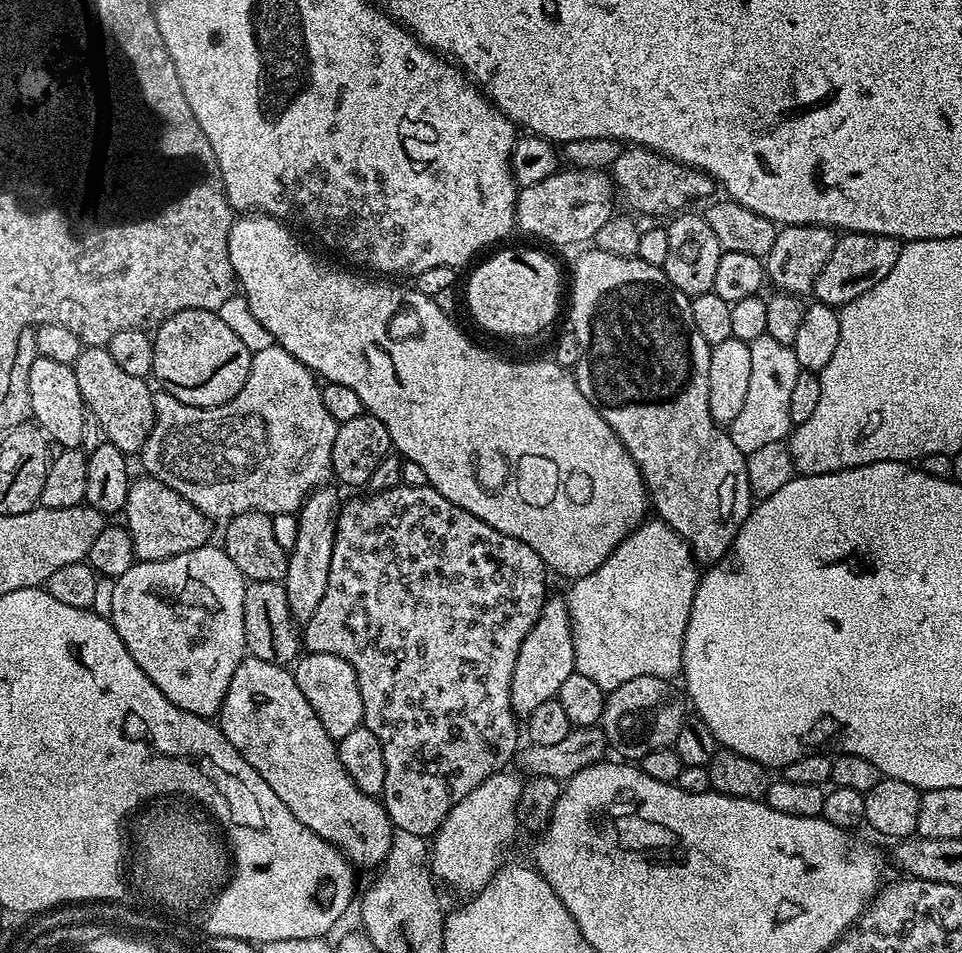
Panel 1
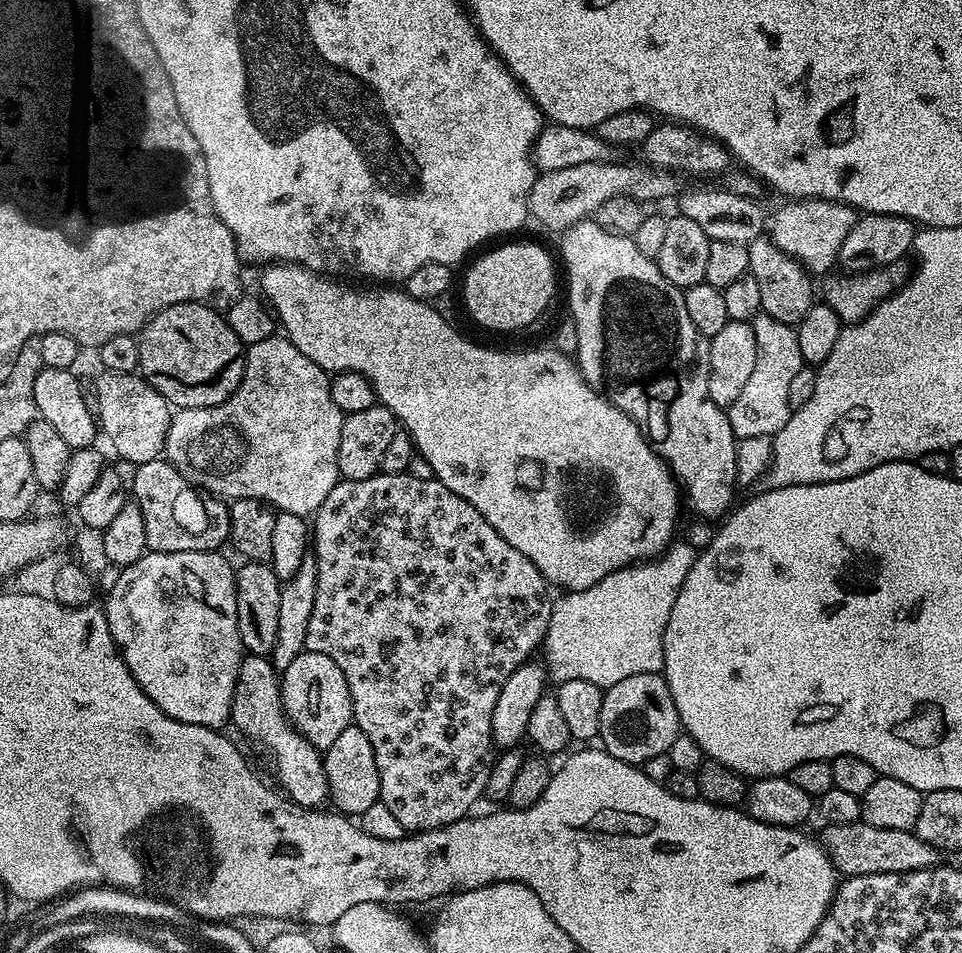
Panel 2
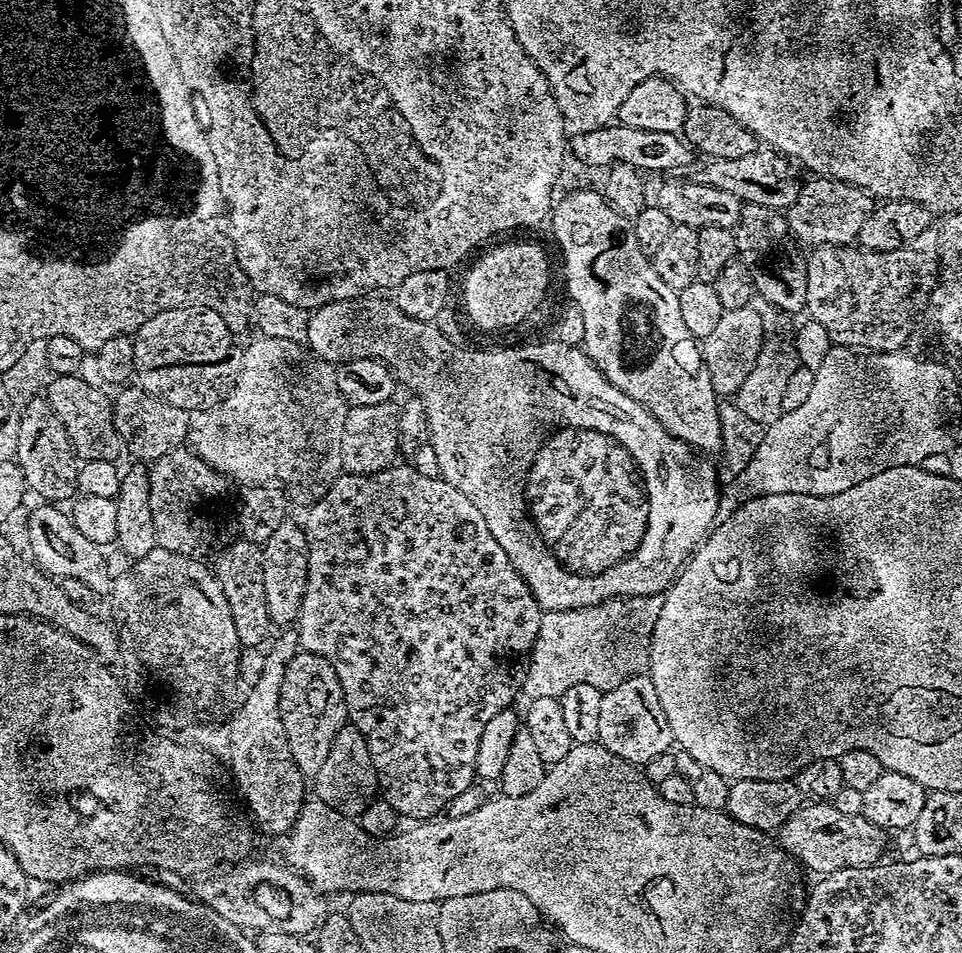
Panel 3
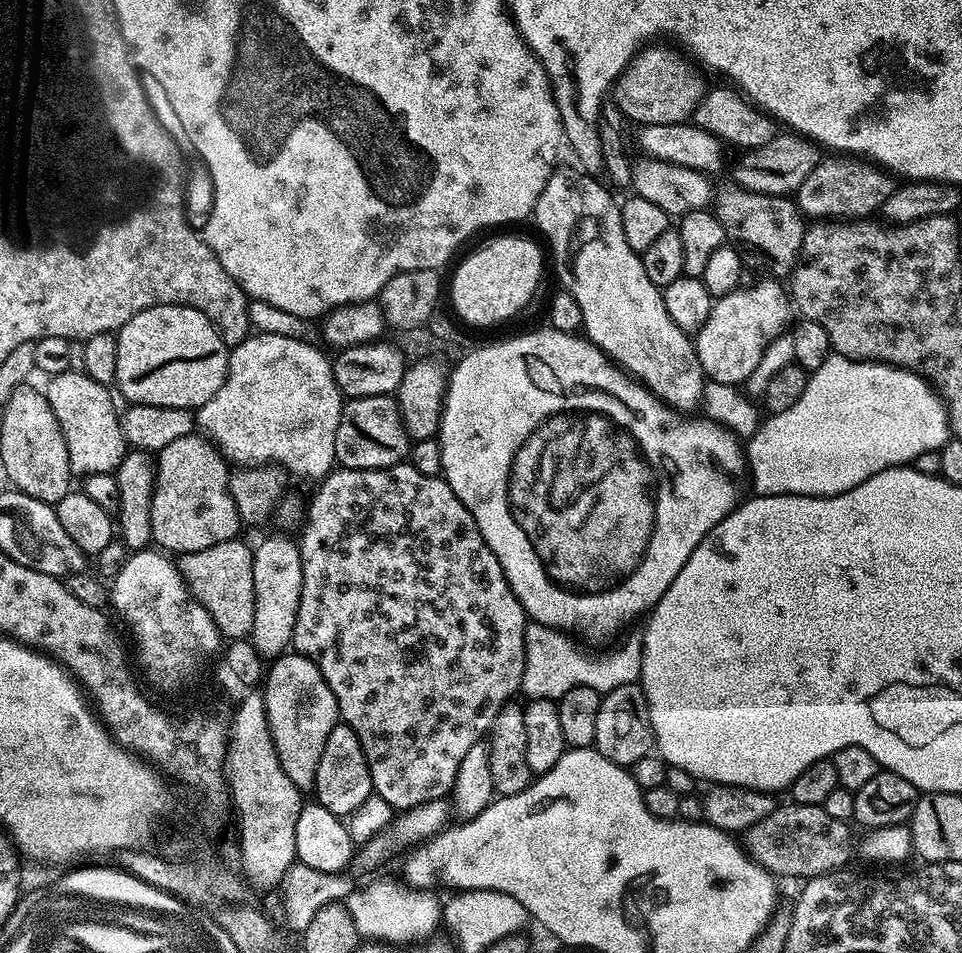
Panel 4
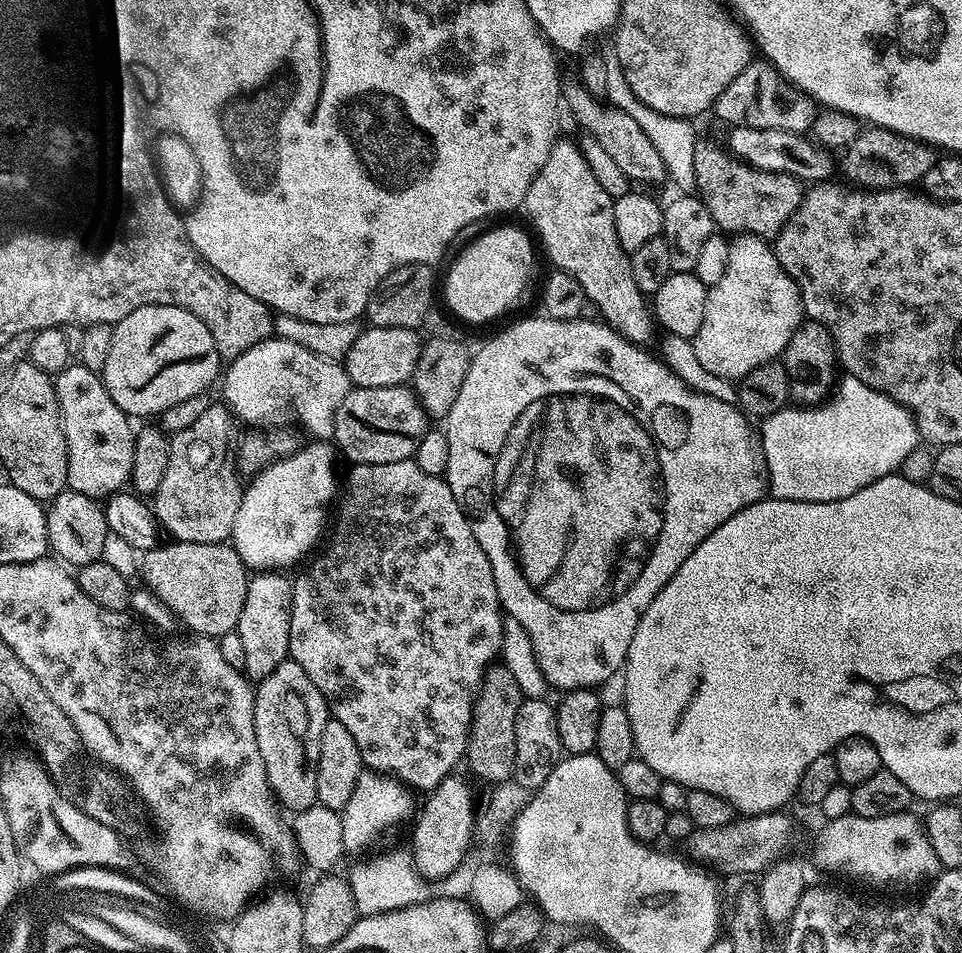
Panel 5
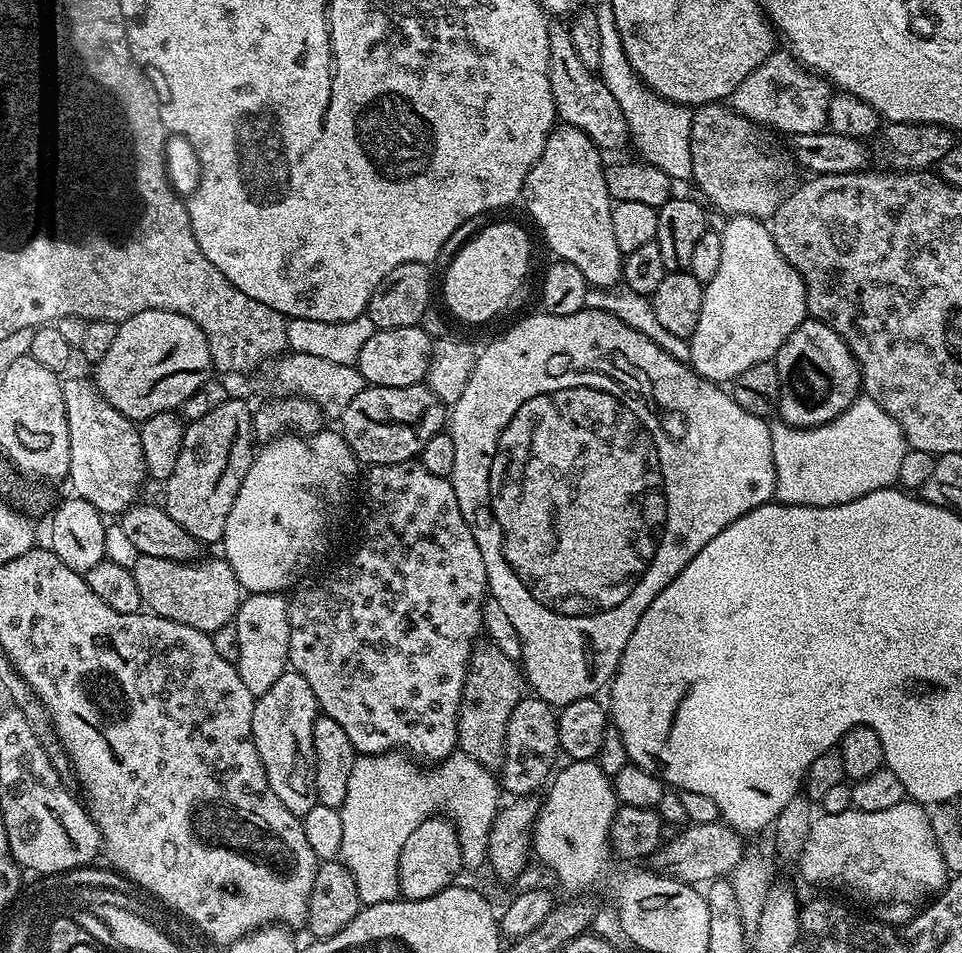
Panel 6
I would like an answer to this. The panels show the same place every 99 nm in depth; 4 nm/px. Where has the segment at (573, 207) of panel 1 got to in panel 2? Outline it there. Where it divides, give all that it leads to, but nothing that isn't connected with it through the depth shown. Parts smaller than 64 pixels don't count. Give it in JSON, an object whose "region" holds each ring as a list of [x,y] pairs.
{"region":[[[618,160],[582,162],[581,165],[539,173],[528,195],[529,215],[558,234],[579,221],[597,215],[601,206],[610,198],[624,196],[647,202],[646,200],[664,200],[671,192],[681,191],[681,177],[667,168],[653,168],[643,162],[620,163]]]}

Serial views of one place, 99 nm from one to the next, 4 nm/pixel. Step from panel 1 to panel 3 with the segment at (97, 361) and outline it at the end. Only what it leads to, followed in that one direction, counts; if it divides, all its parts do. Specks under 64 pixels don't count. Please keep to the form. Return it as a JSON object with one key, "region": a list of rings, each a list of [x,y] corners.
{"region":[[[124,386],[117,392],[120,393],[112,400],[112,422],[120,436],[123,451],[128,451],[133,461],[151,462],[162,458],[162,454],[170,454],[170,450],[185,447],[192,417],[186,410],[182,410],[182,406],[170,406],[170,402],[162,402],[162,398],[154,398],[135,386]]]}

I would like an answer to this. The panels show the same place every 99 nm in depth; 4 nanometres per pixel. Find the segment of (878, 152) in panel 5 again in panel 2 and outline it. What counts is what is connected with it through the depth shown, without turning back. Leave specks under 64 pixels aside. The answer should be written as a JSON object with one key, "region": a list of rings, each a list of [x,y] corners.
{"region":[[[788,200],[776,213],[771,213],[766,224],[766,232],[772,244],[778,246],[790,258],[794,258],[809,274],[833,271],[837,263],[842,242],[846,242],[846,234],[856,224],[857,209],[849,204],[839,204],[836,200]]]}

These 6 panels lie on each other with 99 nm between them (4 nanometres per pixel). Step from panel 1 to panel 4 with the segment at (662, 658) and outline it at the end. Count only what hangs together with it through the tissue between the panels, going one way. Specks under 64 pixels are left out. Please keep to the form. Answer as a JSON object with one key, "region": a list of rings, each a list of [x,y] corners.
{"region":[[[535,622],[524,626],[524,684],[532,684],[533,700],[559,701],[574,686],[590,686],[590,690],[606,693],[618,686],[635,684],[640,677],[641,647],[628,644],[609,656],[586,656],[579,652],[561,629]]]}

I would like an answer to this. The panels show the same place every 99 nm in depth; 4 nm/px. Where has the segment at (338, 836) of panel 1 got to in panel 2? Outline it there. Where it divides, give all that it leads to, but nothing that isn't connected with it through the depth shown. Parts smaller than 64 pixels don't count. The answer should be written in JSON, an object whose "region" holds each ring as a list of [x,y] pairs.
{"region":[[[245,655],[244,661],[240,663],[230,724],[246,739],[257,740],[264,747],[264,752],[276,771],[275,783],[288,799],[303,808],[314,809],[319,809],[320,803],[328,800],[328,783],[321,749],[305,740],[284,713],[284,703],[280,697],[280,676],[277,669],[272,667],[269,657]]]}

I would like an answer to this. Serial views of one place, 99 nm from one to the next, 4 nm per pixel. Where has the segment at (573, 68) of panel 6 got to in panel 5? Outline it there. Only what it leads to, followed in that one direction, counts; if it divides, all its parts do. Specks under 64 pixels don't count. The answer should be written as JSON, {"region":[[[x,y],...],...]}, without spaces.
{"region":[[[578,90],[573,94],[572,108],[576,111],[581,126],[584,127],[583,131],[595,136],[598,142],[602,142],[606,154],[614,158],[614,162],[622,169],[622,174],[628,176],[629,181],[636,183],[637,180],[640,183],[637,185],[648,186],[644,184],[660,184],[664,179],[665,181],[669,179],[670,175],[662,160],[662,154],[658,154],[654,142],[646,138],[642,126],[638,126],[638,122],[630,118],[630,114],[622,113],[611,106],[605,106],[592,98],[585,90]]]}

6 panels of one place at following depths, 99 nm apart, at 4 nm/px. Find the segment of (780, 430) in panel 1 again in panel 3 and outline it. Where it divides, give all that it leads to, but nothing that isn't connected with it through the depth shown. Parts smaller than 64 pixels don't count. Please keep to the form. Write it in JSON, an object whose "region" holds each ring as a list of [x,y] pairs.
{"region":[[[755,292],[748,299],[748,308],[758,314],[765,337],[758,352],[758,358],[755,359],[753,370],[750,370],[746,381],[742,382],[742,386],[734,393],[734,403],[747,417],[767,426],[773,424],[781,416],[782,395],[786,390],[787,379],[798,367],[796,351],[790,348],[794,322],[789,313],[784,313],[774,307],[766,298]]]}

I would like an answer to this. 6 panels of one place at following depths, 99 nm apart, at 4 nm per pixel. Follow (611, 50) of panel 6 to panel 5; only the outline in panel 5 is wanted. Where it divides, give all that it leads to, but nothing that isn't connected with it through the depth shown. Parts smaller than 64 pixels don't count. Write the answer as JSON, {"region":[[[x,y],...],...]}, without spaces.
{"region":[[[615,62],[607,63],[607,72],[607,103],[622,113],[630,114],[630,118],[634,118],[634,122],[638,122],[638,126],[642,126],[646,138],[650,138],[650,142],[654,142],[658,154],[662,154],[662,160],[667,167],[671,181],[675,181],[677,186],[680,187],[679,191],[684,194],[695,193],[694,150],[698,143],[698,137],[696,137],[695,130],[692,129],[693,121],[679,120],[673,116],[658,114],[642,102],[638,102],[638,98],[634,98],[634,92],[631,90],[629,83],[626,82],[624,72],[619,64]]]}

